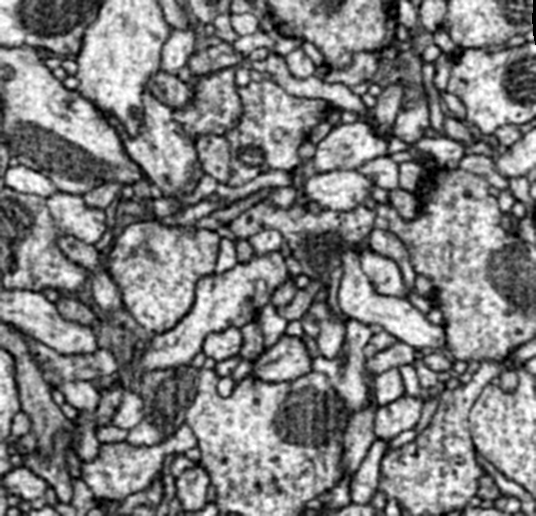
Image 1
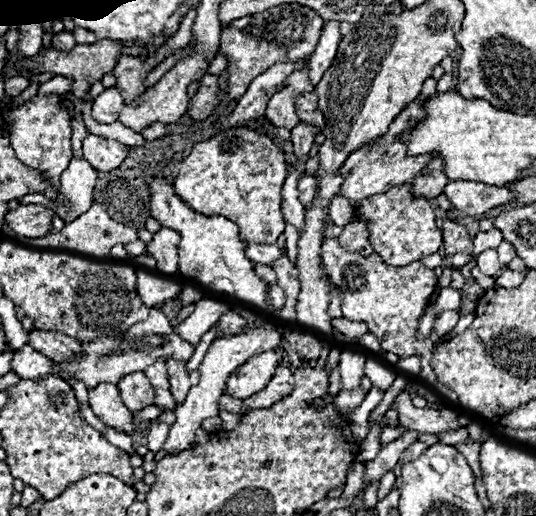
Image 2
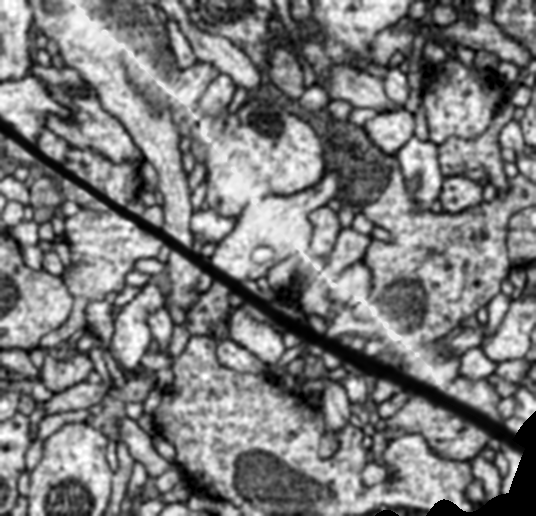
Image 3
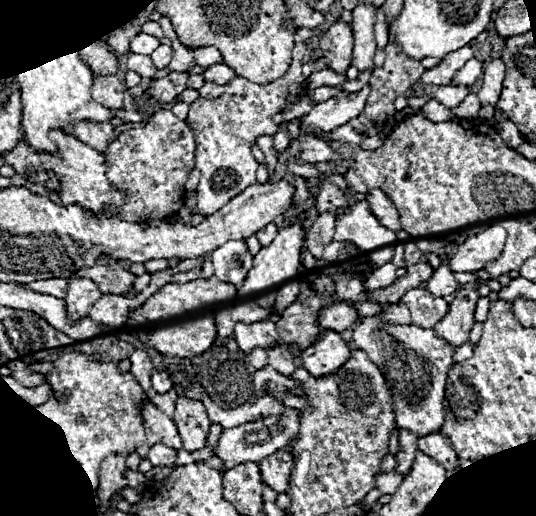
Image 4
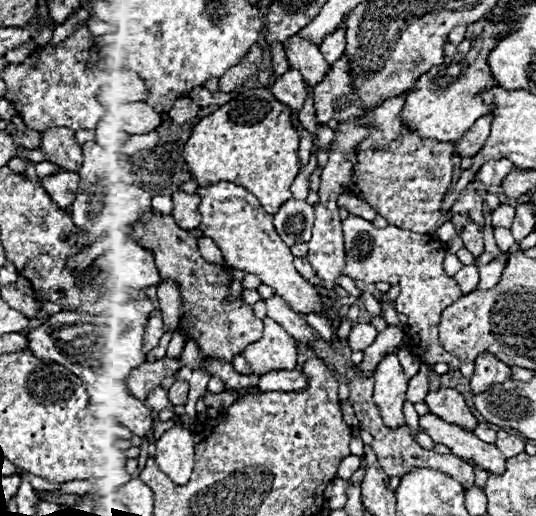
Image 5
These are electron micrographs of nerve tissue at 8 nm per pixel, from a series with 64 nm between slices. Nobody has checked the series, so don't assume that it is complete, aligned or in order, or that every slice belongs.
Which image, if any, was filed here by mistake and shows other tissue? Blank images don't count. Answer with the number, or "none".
none

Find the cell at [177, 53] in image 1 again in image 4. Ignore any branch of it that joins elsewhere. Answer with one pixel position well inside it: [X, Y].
[108, 90]

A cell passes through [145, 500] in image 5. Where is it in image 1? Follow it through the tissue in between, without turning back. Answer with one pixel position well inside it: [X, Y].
[509, 380]

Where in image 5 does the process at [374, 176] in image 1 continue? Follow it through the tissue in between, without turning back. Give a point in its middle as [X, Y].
[362, 336]

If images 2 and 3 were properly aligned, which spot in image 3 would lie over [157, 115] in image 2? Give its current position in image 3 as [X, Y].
[342, 89]

